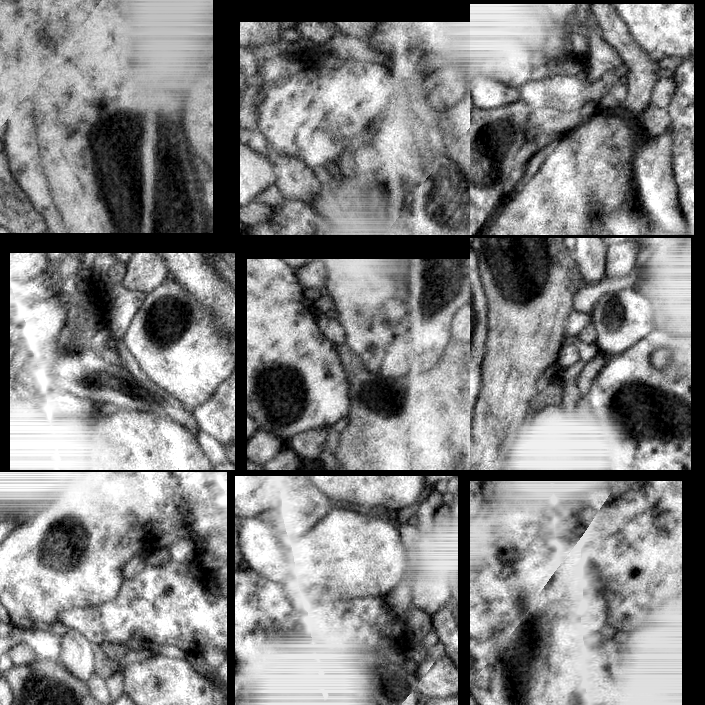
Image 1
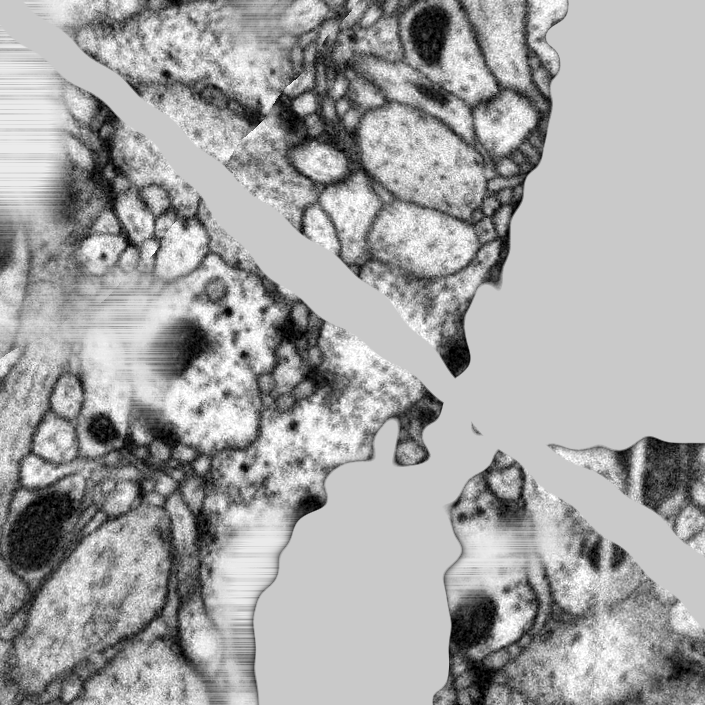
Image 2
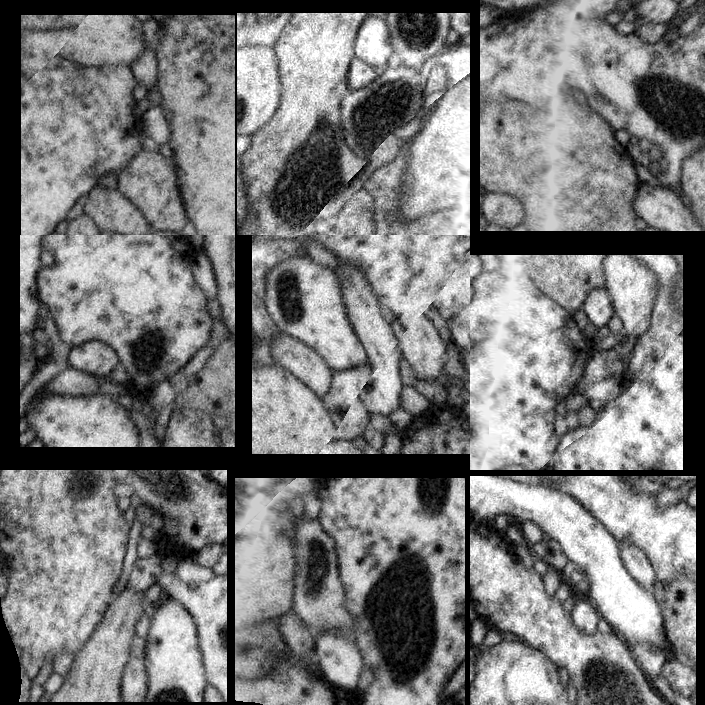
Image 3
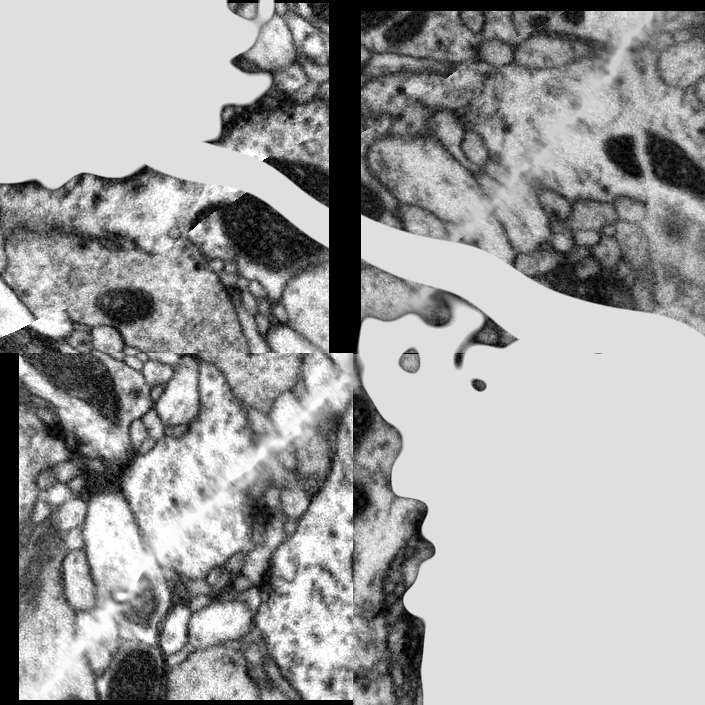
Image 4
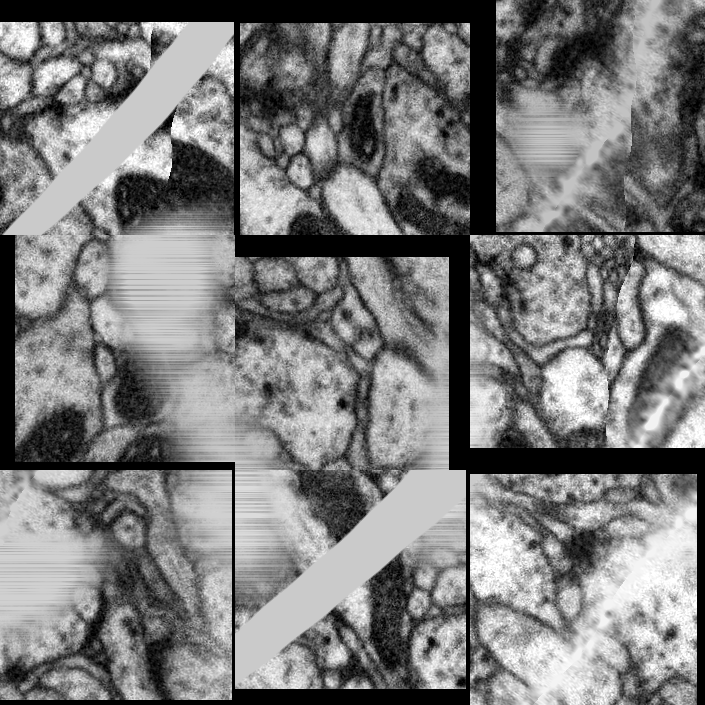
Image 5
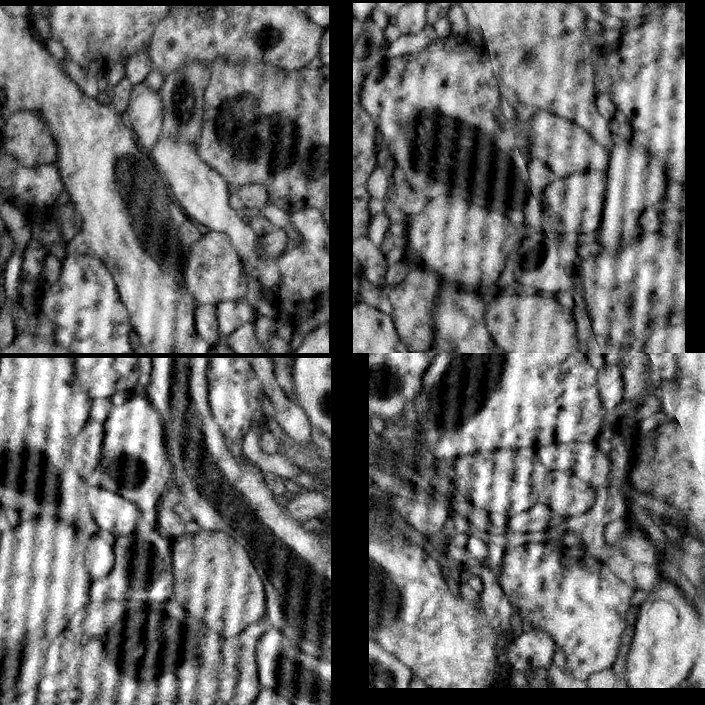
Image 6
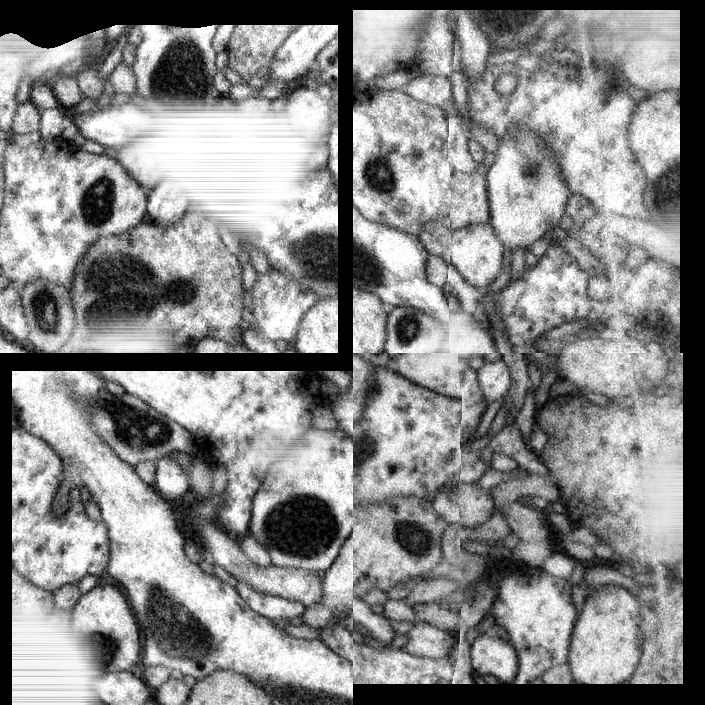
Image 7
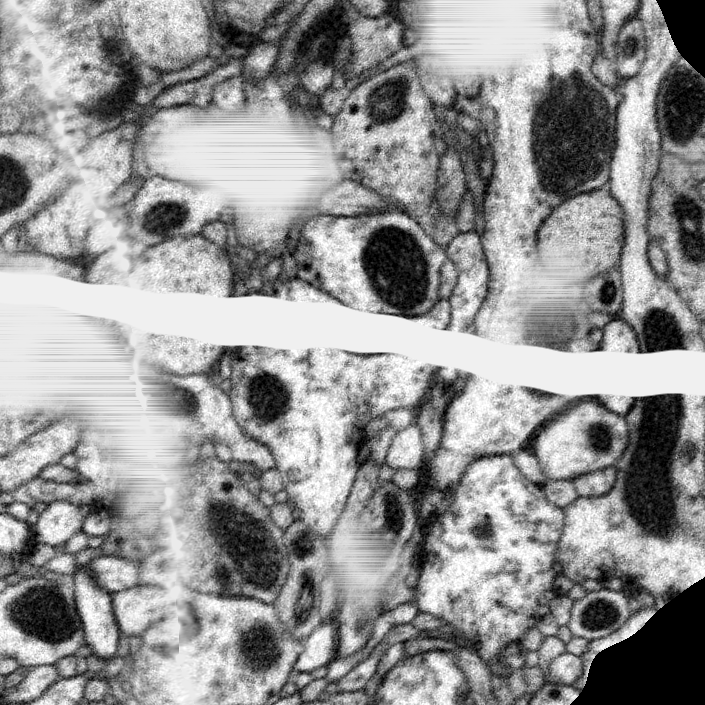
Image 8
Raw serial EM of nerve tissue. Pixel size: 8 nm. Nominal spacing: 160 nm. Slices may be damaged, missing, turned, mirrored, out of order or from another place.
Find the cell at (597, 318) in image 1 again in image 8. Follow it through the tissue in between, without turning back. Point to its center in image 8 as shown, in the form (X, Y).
(407, 449)

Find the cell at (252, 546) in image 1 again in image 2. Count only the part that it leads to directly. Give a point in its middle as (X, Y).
(319, 229)

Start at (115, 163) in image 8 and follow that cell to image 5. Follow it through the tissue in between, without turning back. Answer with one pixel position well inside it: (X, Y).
(586, 686)

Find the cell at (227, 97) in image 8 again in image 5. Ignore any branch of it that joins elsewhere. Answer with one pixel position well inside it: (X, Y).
(87, 599)

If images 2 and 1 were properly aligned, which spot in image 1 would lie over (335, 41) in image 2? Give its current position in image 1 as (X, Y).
(59, 357)

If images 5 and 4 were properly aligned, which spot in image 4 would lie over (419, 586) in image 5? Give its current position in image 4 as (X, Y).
(137, 419)

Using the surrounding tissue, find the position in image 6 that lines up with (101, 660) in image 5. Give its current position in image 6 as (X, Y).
(620, 442)

